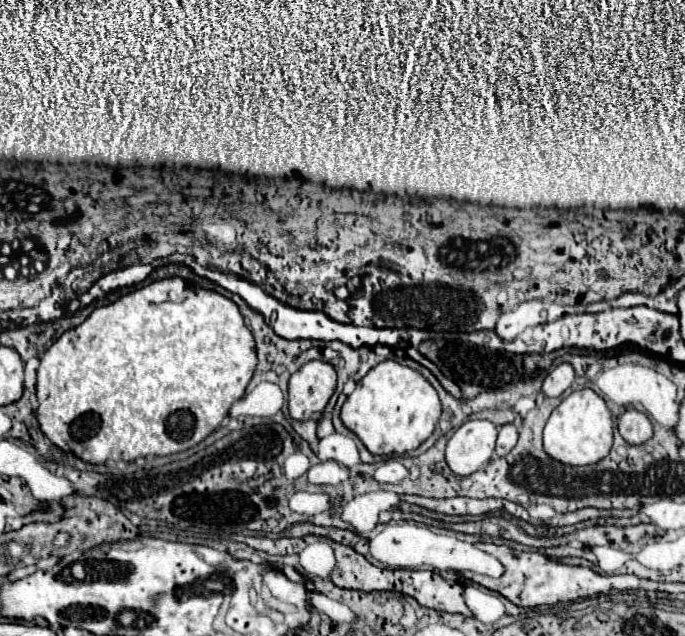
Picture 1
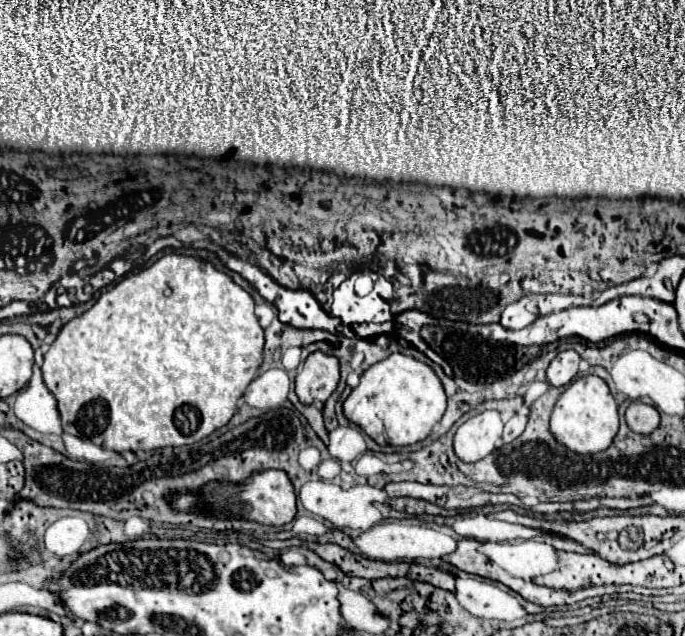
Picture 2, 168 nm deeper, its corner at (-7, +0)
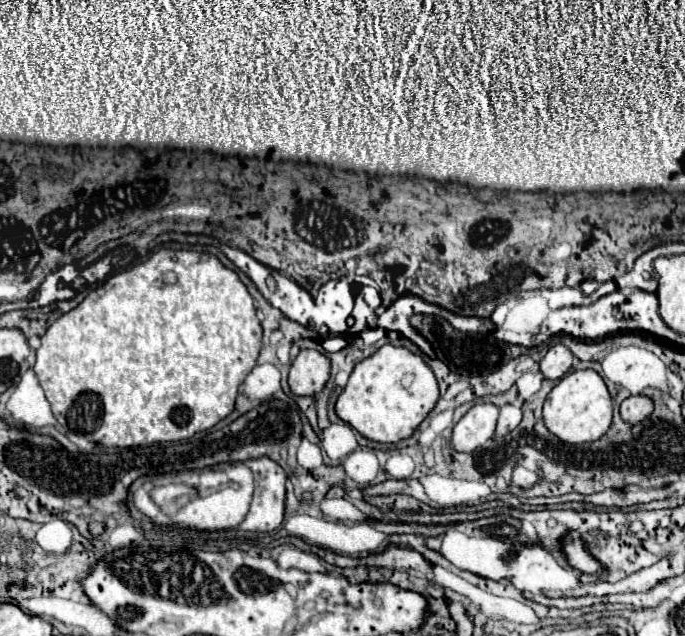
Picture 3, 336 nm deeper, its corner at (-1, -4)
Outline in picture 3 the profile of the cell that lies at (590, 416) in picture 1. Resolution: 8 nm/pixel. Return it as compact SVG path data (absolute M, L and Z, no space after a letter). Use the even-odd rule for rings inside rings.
M572 371L560 379L544 403L544 423L552 435L570 445L598 441L612 423L612 397L596 371Z

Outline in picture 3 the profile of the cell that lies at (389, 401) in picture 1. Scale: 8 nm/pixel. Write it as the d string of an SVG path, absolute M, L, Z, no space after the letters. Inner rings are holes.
M384 345L354 367L348 385L336 401L336 415L366 439L398 443L408 439L420 427L420 423L436 407L436 401L438 383L424 359L404 347Z

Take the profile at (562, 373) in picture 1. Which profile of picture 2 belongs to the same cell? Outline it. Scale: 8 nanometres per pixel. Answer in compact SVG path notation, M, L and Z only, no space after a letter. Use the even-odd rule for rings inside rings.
M560 351L548 365L548 383L554 387L568 385L578 373L578 363L580 355L576 351Z

